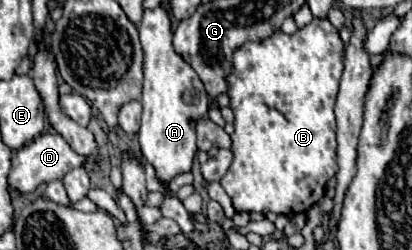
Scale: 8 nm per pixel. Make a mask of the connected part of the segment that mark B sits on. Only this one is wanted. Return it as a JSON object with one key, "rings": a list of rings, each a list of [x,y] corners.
{"rings":[[[314,19],[294,35],[276,31],[262,43],[244,43],[234,53],[230,81],[230,109],[234,111],[232,153],[234,161],[220,179],[236,211],[296,215],[308,211],[324,197],[328,179],[336,175],[336,119],[334,101],[338,95],[342,65],[342,41],[328,19]]]}

